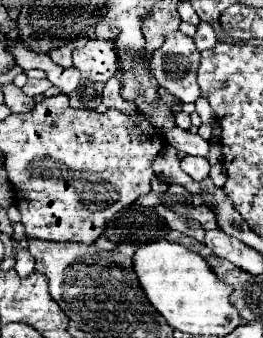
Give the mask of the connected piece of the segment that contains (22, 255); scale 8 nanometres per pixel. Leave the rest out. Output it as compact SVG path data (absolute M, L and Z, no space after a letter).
M26 248L16 250L16 272L20 278L26 278L28 274L34 272L34 258L30 256L30 252Z

